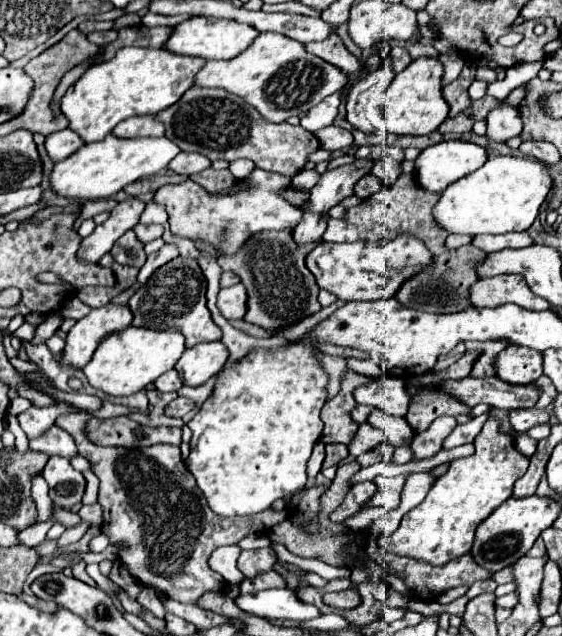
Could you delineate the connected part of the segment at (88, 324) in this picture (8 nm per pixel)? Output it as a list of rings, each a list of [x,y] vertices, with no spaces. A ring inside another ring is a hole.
[[[105,304],[101,308],[91,310],[69,330],[65,340],[65,350],[61,354],[61,362],[73,368],[83,368],[91,360],[95,348],[109,334],[127,328],[131,320],[133,316],[129,306]]]

